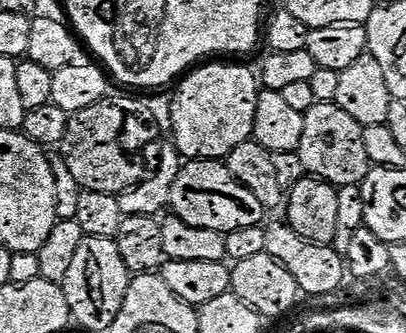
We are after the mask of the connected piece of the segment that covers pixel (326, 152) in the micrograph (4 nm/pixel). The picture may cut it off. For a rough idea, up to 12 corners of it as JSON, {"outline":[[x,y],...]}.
{"outline":[[337,103],[304,113],[307,176],[361,185],[372,170],[362,128]]}

